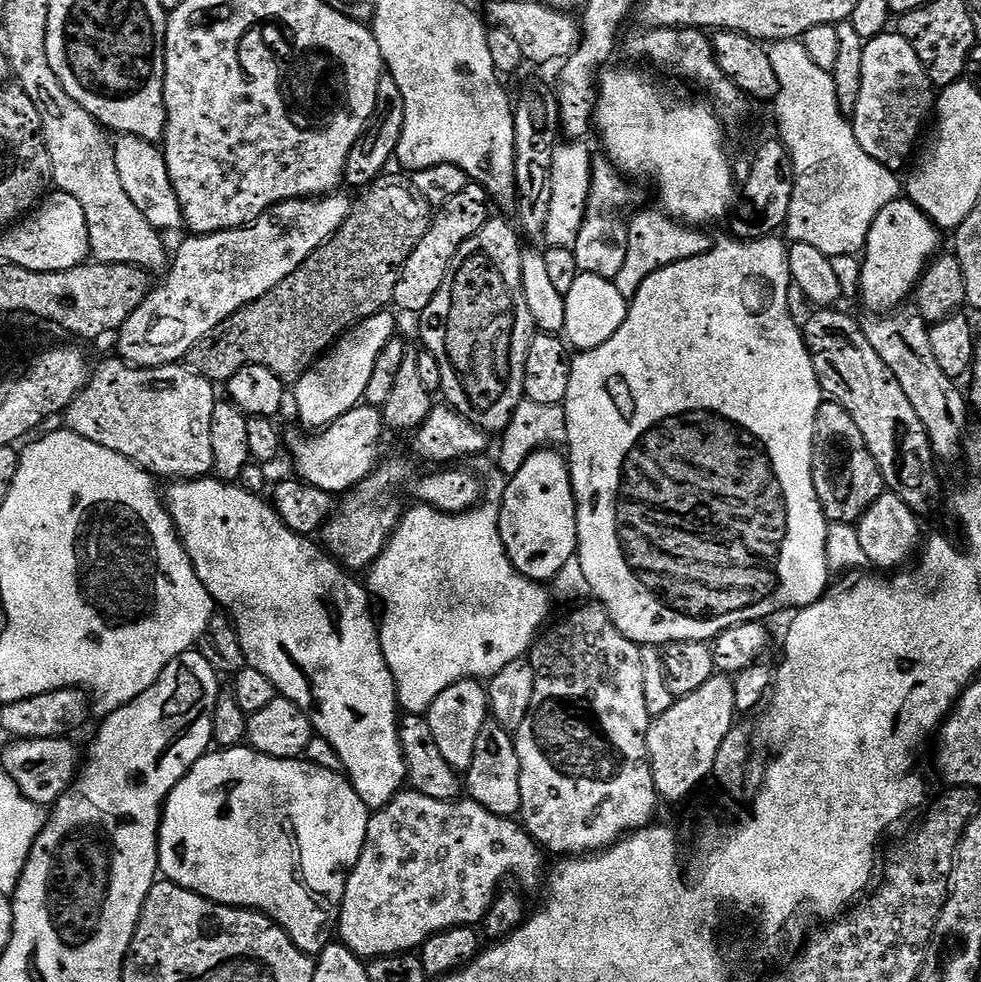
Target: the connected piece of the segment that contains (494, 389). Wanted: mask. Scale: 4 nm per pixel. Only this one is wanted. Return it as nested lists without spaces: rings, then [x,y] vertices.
[[[489,218],[486,226],[482,226],[482,230],[478,230],[478,234],[474,234],[474,238],[462,242],[462,246],[458,250],[454,262],[448,267],[448,273],[438,290],[438,294],[434,294],[434,302],[430,302],[430,306],[426,306],[426,310],[419,313],[418,316],[418,320],[420,320],[420,336],[424,339],[423,347],[430,354],[434,354],[434,358],[438,358],[438,367],[442,370],[440,392],[442,393],[442,397],[444,396],[443,403],[447,407],[452,408],[462,418],[466,418],[471,424],[478,426],[489,434],[502,433],[510,422],[515,408],[524,399],[526,354],[530,354],[530,342],[532,341],[532,337],[537,335],[538,332],[534,318],[530,314],[530,306],[526,306],[526,294],[522,290],[522,258],[524,257],[524,248],[522,247],[522,243],[520,244],[522,236],[515,227],[513,228],[504,220]]]

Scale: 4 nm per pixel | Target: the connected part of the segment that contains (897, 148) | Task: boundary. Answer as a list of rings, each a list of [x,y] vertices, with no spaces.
[[[885,30],[867,41],[862,54],[862,90],[858,94],[858,106],[850,117],[858,146],[862,146],[874,162],[882,162],[891,172],[899,173],[900,167],[913,159],[916,139],[933,112],[934,85],[922,62],[918,62],[914,46],[896,30]]]

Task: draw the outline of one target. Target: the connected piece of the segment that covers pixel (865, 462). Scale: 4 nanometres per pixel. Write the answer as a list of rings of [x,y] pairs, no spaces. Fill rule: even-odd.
[[[821,403],[816,415],[812,439],[812,477],[824,517],[833,525],[855,525],[868,507],[886,491],[878,462],[874,462],[874,454],[870,454],[866,446],[866,438],[862,438],[854,418],[846,414],[841,404]]]

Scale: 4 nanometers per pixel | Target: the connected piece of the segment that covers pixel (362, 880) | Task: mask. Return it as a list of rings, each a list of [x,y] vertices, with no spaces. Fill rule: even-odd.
[[[401,790],[384,808],[377,808],[368,817],[368,829],[366,830],[366,842],[362,846],[362,854],[358,862],[348,873],[346,890],[340,903],[340,919],[338,921],[338,940],[344,944],[355,956],[365,961],[377,960],[380,956],[393,956],[403,952],[416,952],[434,934],[438,934],[447,928],[466,928],[479,925],[480,920],[486,914],[486,910],[492,905],[492,900],[501,891],[503,882],[507,876],[517,876],[524,888],[541,887],[546,876],[546,864],[544,868],[545,853],[539,844],[524,831],[523,827],[515,819],[490,814],[478,802],[470,798],[459,800],[447,800],[438,802],[438,798],[426,798],[426,794],[418,794],[411,790]]]

